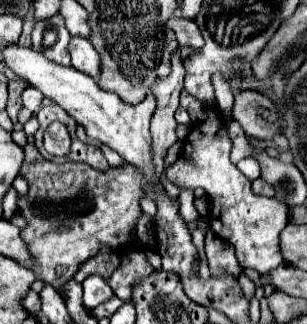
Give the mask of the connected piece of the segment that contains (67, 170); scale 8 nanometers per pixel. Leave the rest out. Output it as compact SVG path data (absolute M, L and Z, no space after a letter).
M28 143L24 153L26 159L20 173L28 179L30 189L26 197L18 199L18 209L28 221L22 241L34 259L32 271L36 279L60 289L78 271L78 265L94 257L102 245L118 249L128 241L142 215L140 201L146 195L144 187L148 187L148 179L142 169L130 163L98 173L82 163L50 163L38 153L34 143Z

